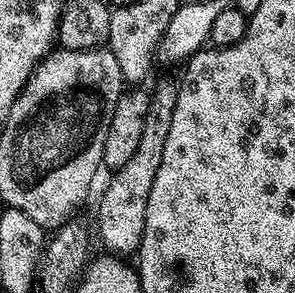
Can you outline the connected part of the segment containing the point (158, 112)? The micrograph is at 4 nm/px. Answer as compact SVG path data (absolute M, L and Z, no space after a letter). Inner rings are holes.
M164 78L153 90L150 90L150 101L146 112L146 124L142 124L142 137L138 140L138 148L122 168L111 175L108 187L100 198L100 211L96 218L100 221L100 238L104 241L105 251L116 256L135 255L140 248L142 232L146 224L146 200L150 196L150 188L154 184L154 176L158 176L158 167L162 164L162 151L166 149L166 136L170 132L170 123L174 120L174 104L176 103L175 81Z

